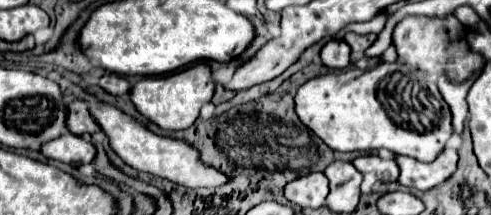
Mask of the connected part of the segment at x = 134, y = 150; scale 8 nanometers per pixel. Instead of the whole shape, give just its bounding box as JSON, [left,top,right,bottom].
[91,105,231,189]

